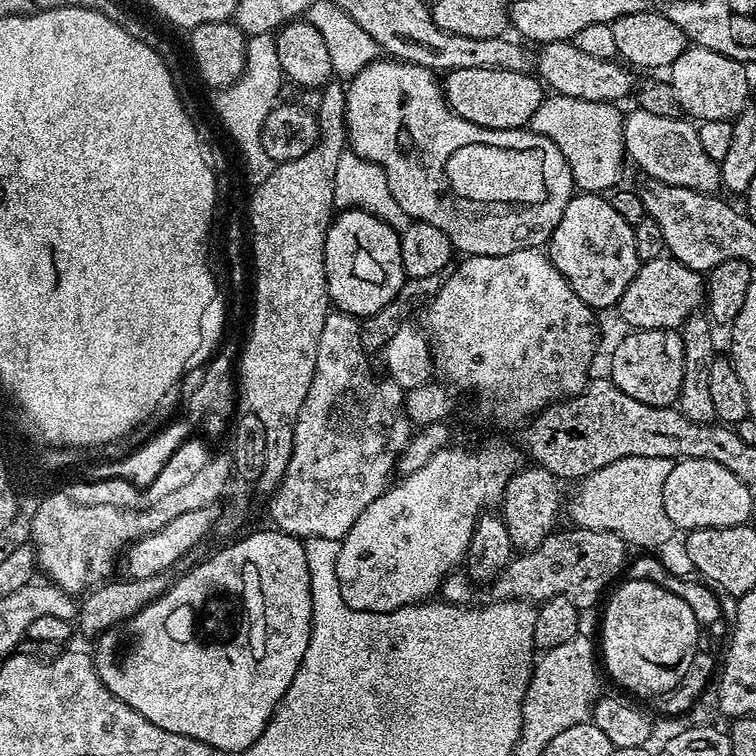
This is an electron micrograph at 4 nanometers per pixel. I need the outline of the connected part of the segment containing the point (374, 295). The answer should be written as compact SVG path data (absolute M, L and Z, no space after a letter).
M360 208L341 211L333 219L324 247L328 299L349 316L367 318L378 314L406 283L402 266L400 233L386 222Z

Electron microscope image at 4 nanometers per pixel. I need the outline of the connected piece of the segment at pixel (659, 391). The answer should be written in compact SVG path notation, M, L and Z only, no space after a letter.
M655 328L654 330L632 330L616 344L612 352L612 383L622 390L622 394L630 394L630 398L638 398L638 402L646 402L646 406L662 406L671 408L679 401L682 390L682 372L686 367L686 350L684 337L679 331L671 328Z

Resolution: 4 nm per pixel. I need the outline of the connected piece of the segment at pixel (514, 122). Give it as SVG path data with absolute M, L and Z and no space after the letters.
M463 68L447 73L443 77L442 87L444 97L448 99L448 105L466 122L474 122L483 128L514 128L523 129L529 123L538 110L538 106L546 99L546 88L535 75L514 70L498 70L497 68Z

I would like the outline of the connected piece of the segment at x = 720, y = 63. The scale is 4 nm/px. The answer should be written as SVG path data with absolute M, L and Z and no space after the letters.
M689 46L673 62L670 69L670 83L681 109L693 121L733 121L750 104L748 72L744 68L747 67L739 60L718 54L709 48Z

